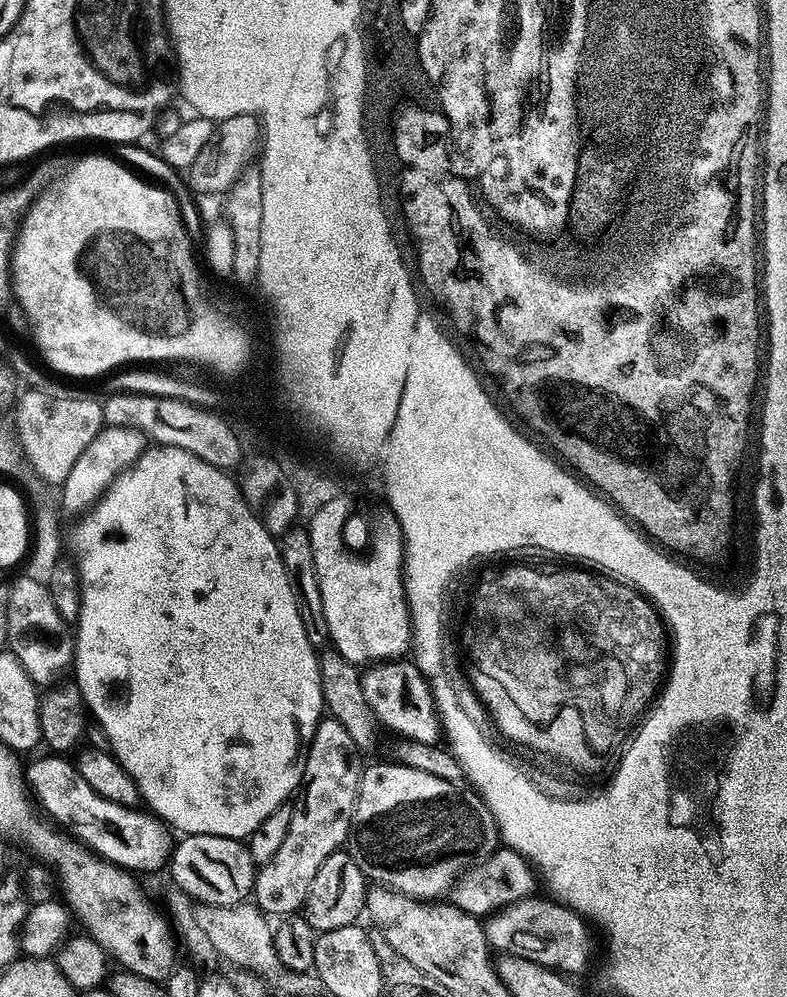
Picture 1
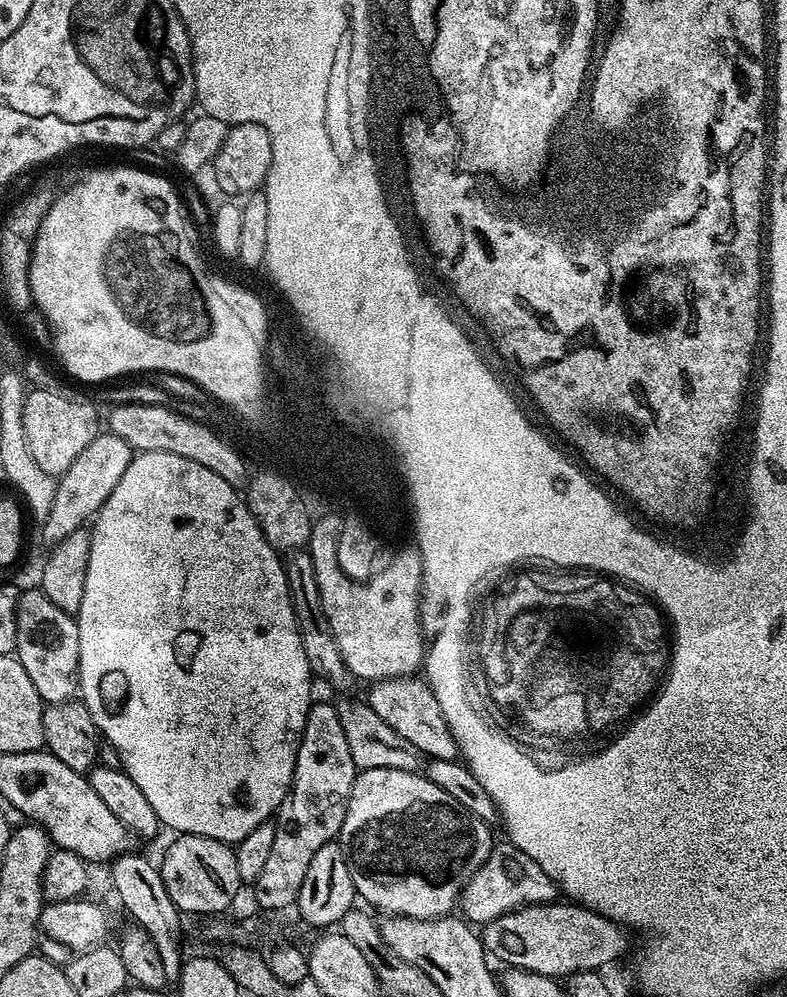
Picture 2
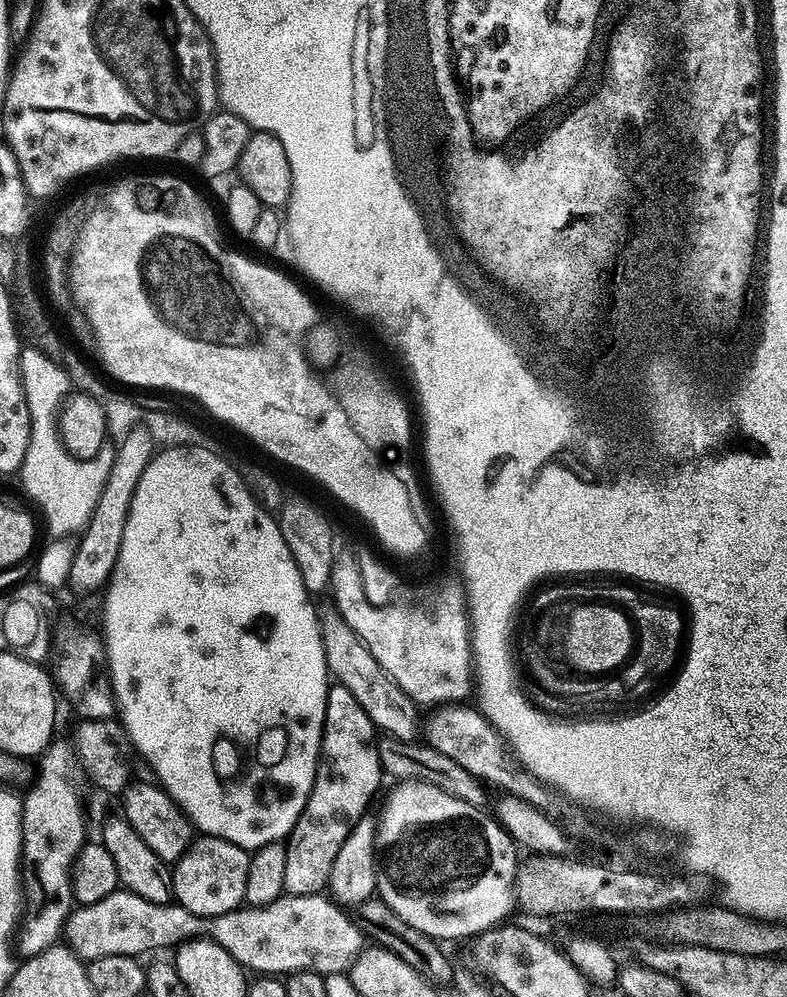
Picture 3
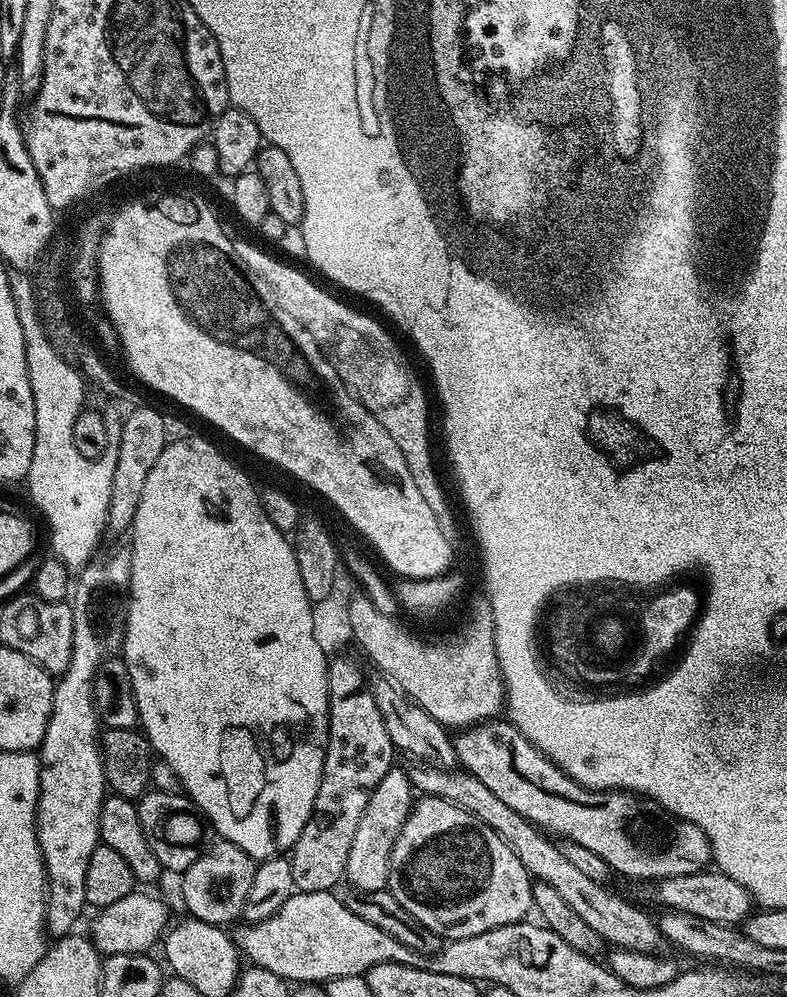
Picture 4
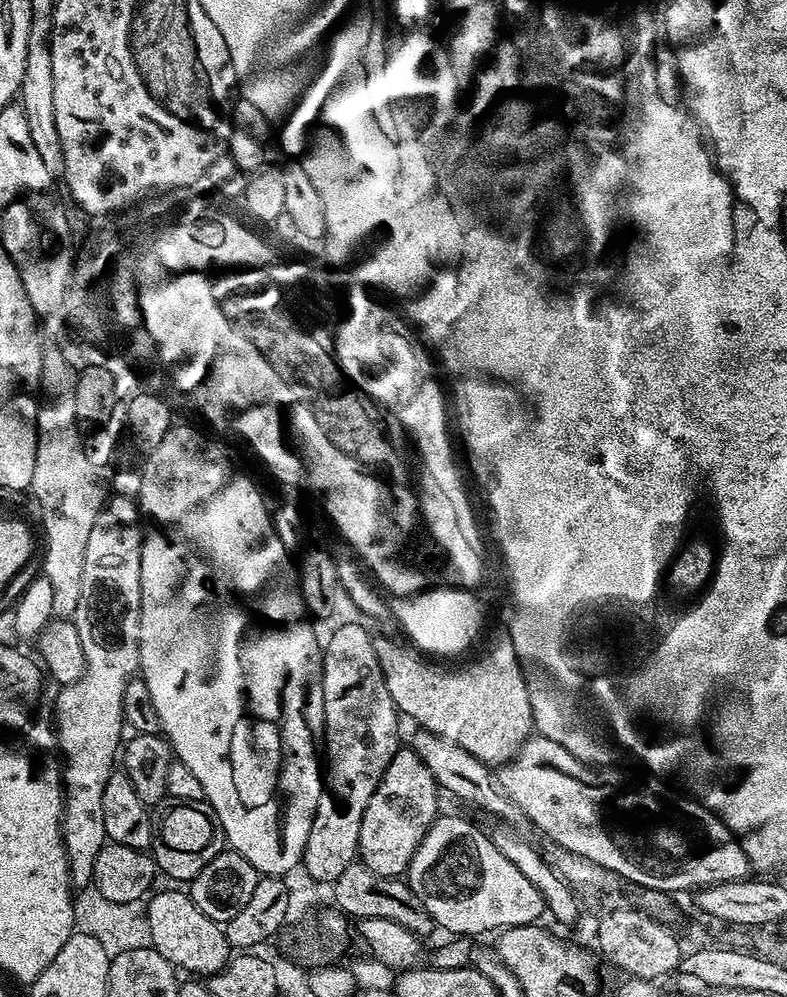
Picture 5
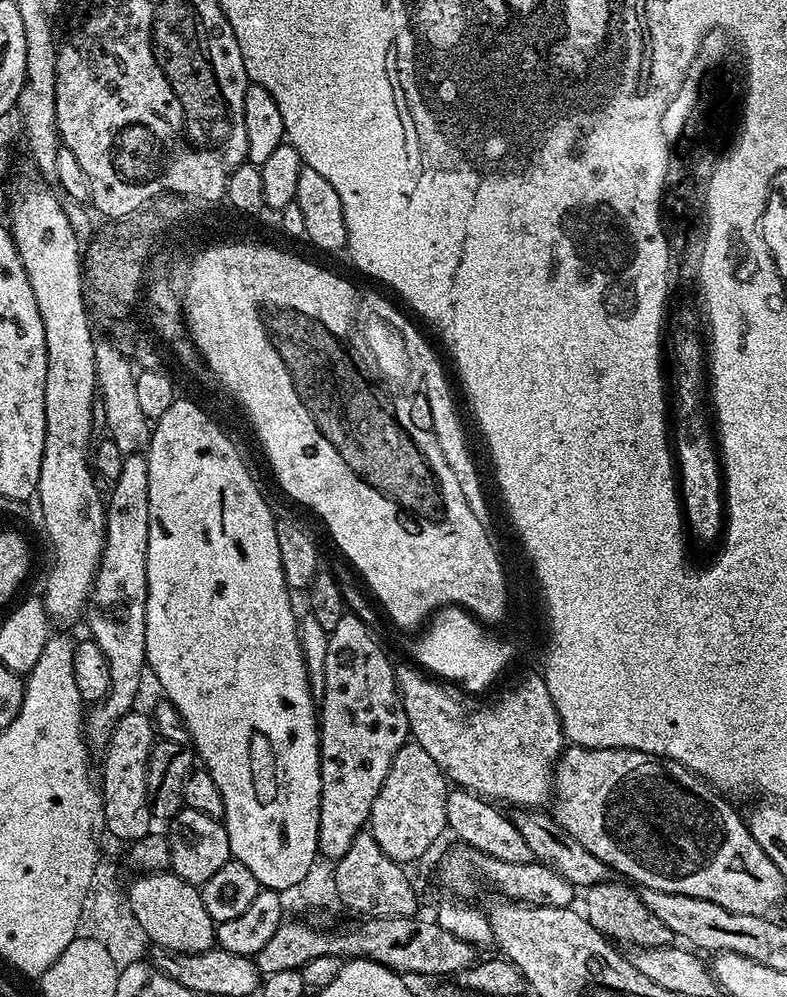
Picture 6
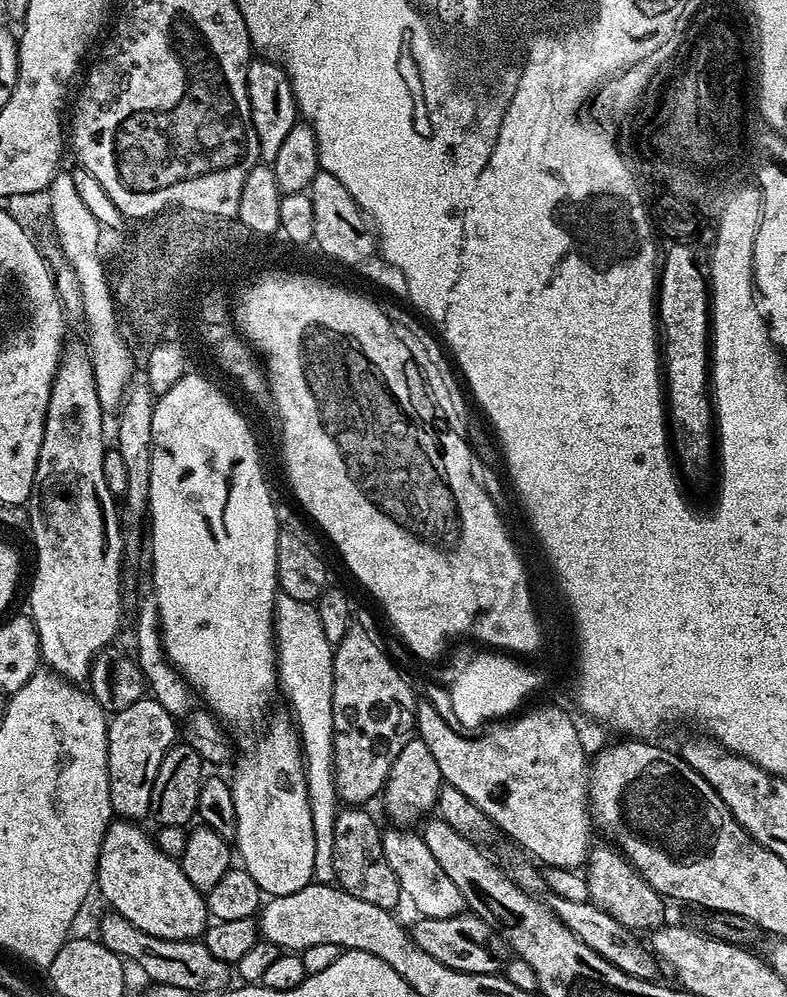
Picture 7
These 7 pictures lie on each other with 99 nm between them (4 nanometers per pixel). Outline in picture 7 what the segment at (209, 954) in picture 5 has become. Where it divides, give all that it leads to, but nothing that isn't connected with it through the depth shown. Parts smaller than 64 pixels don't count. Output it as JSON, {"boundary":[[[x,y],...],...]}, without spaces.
{"boundary":[[[123,818],[108,825],[96,867],[95,887],[99,895],[113,913],[133,923],[146,934],[172,940],[195,940],[203,937],[210,924],[207,899],[194,886],[190,886],[190,878],[186,878],[181,870],[179,859],[162,854],[155,839],[151,835],[147,836],[140,827],[139,823]]]}

